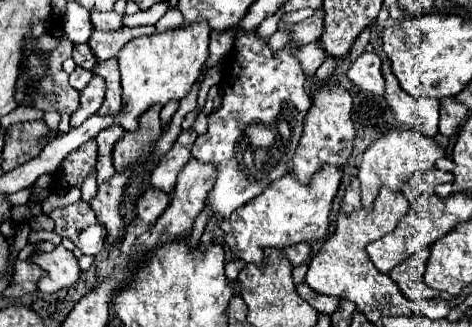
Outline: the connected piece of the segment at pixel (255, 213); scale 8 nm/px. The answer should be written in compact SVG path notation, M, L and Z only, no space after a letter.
M323 166L323 170L313 178L311 186L299 184L293 174L283 176L281 180L273 182L273 186L269 186L261 196L243 206L243 210L235 210L235 214L231 214L227 222L221 222L227 246L231 248L235 258L261 266L263 250L267 246L285 248L295 246L299 242L325 240L329 236L329 214L339 184L341 172L333 166Z

